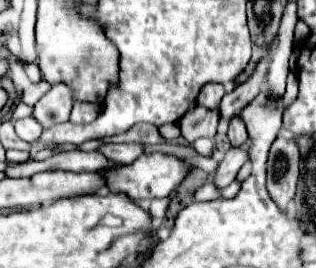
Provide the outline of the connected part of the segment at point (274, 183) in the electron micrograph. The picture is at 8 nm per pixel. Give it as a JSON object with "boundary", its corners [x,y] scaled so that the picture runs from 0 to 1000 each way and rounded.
{"boundary":[[[880,511],[854,549],[854,593],[848,593],[848,660],[842,698],[854,720],[854,743],[905,787],[918,743],[937,720],[949,660],[949,563],[937,526]]]}

